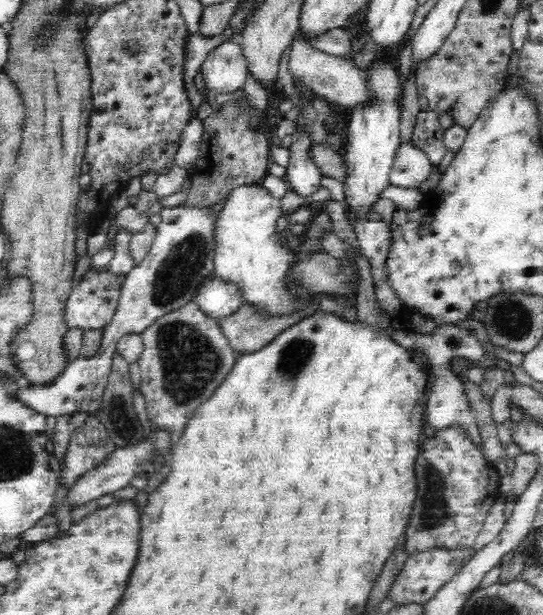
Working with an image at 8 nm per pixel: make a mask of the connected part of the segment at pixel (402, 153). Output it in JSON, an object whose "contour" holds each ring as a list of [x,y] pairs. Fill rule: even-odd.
{"contour":[[[410,141],[400,142],[390,169],[389,183],[403,189],[419,189],[419,185],[431,177],[433,166],[425,151]]]}

